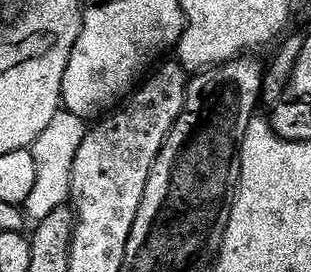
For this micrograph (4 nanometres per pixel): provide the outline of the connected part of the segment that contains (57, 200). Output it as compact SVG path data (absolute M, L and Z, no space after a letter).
M61 109L32 145L30 150L35 159L37 180L34 181L33 192L22 205L29 220L40 222L71 200L74 157L77 156L87 132L85 120Z

